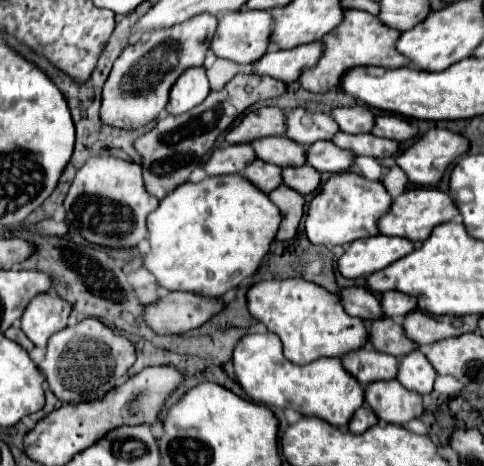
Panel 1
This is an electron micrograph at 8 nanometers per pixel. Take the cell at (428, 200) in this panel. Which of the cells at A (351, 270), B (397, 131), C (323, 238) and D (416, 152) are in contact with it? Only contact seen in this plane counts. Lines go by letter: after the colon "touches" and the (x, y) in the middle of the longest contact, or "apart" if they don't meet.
A: touches (394, 236)
B: apart
C: touches (383, 215)
D: touches (422, 186)

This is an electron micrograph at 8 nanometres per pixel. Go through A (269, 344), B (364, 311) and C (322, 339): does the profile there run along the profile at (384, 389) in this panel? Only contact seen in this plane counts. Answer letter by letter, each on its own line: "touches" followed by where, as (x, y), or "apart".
A: touches (363, 394)
B: apart
C: apart

